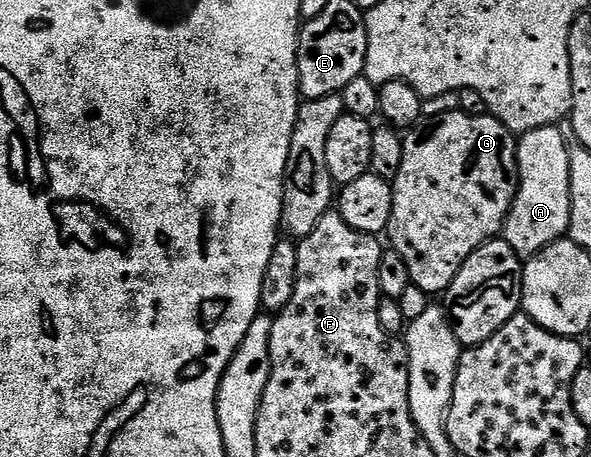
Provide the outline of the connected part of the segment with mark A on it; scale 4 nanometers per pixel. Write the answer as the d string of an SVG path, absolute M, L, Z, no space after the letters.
M559 126L525 131L516 145L520 174L512 208L504 219L502 237L521 257L537 255L542 249L568 235L570 225L570 153Z

